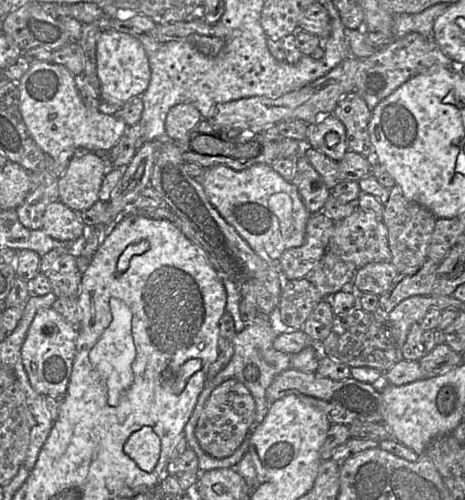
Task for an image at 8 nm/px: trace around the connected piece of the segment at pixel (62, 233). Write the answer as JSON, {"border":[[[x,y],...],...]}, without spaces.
{"border":[[[60,200],[46,207],[42,223],[42,229],[59,241],[76,242],[83,236],[85,229],[79,214]]]}

